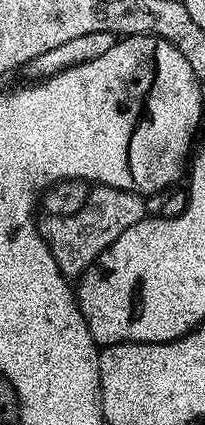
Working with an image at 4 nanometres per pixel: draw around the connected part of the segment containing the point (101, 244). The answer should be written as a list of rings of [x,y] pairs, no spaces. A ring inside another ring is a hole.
[[[105,187],[94,190],[89,202],[77,215],[56,216],[47,230],[47,238],[62,274],[67,277],[84,275],[121,233],[127,233],[131,225],[146,218],[145,203],[146,200],[134,190],[120,191],[117,187]]]

